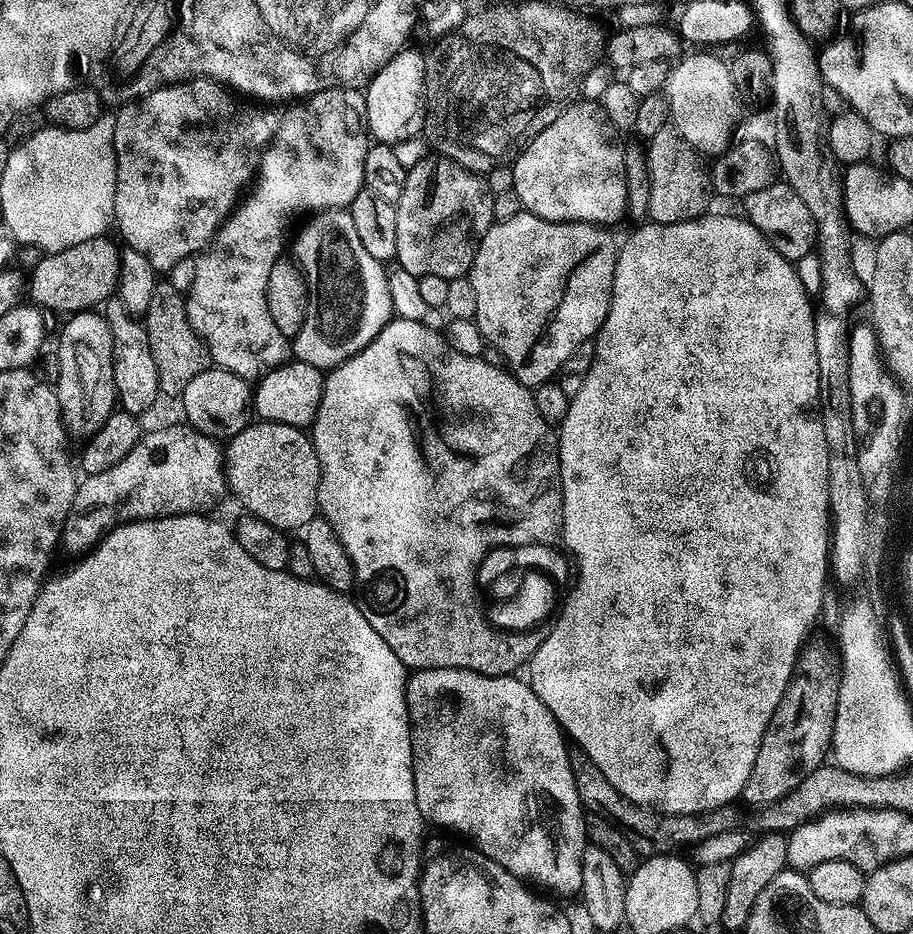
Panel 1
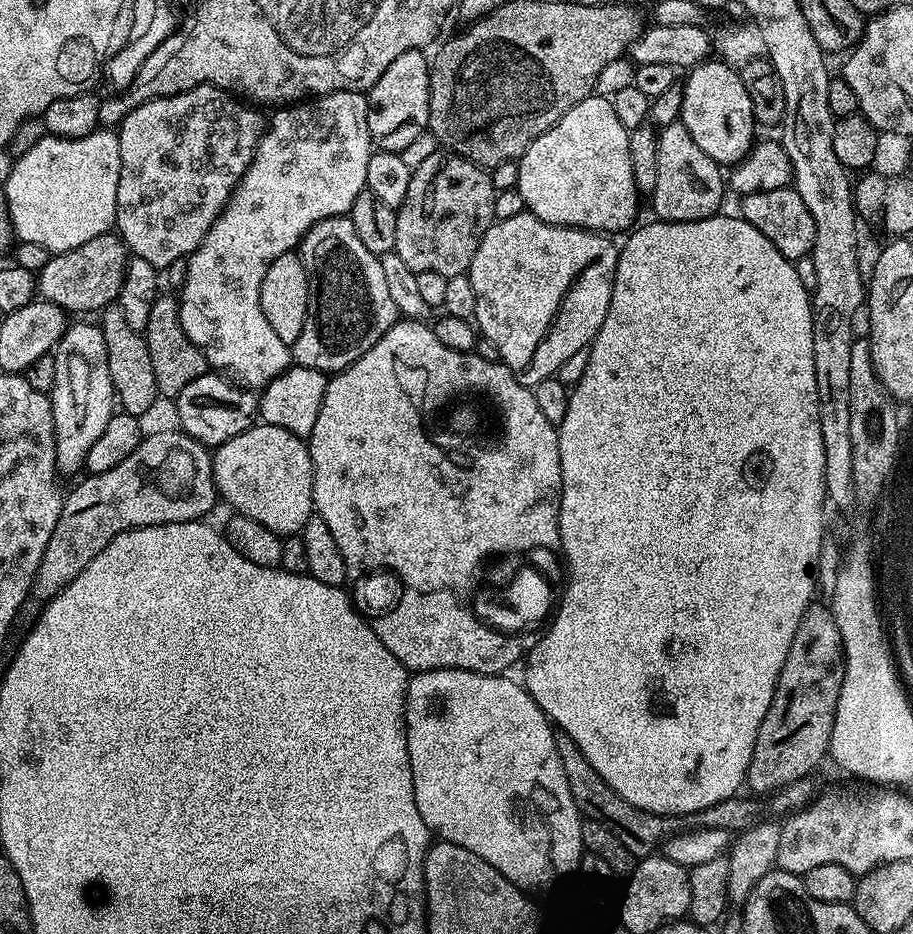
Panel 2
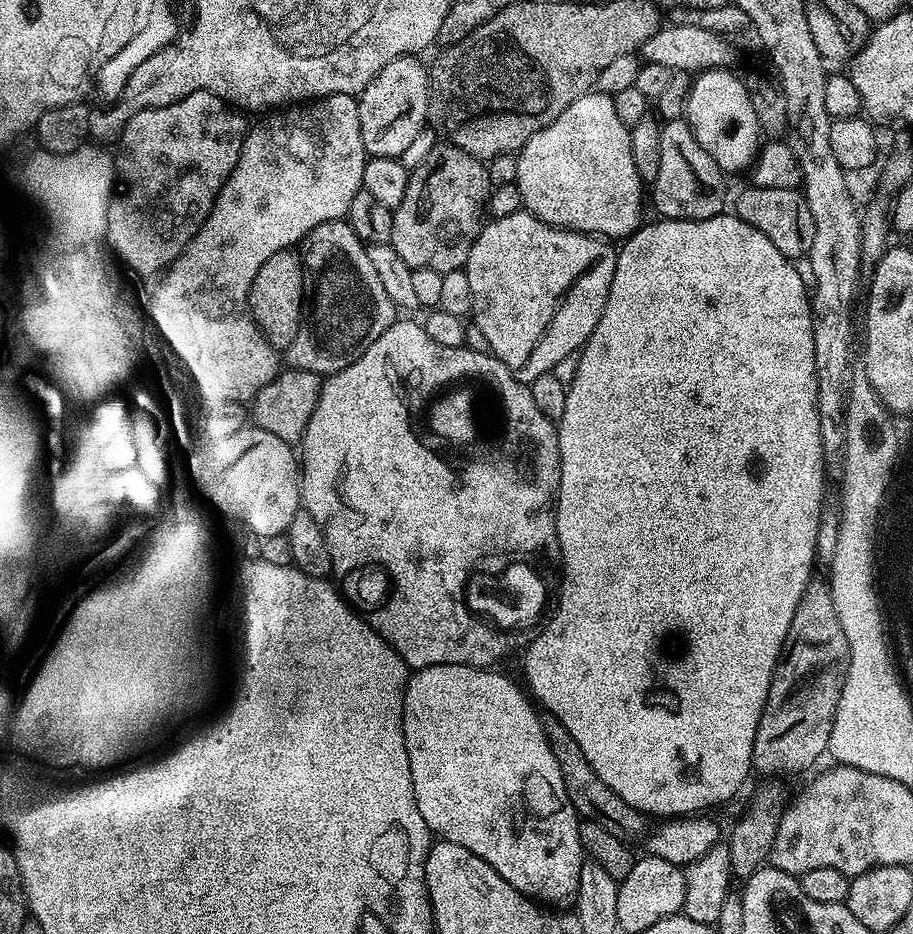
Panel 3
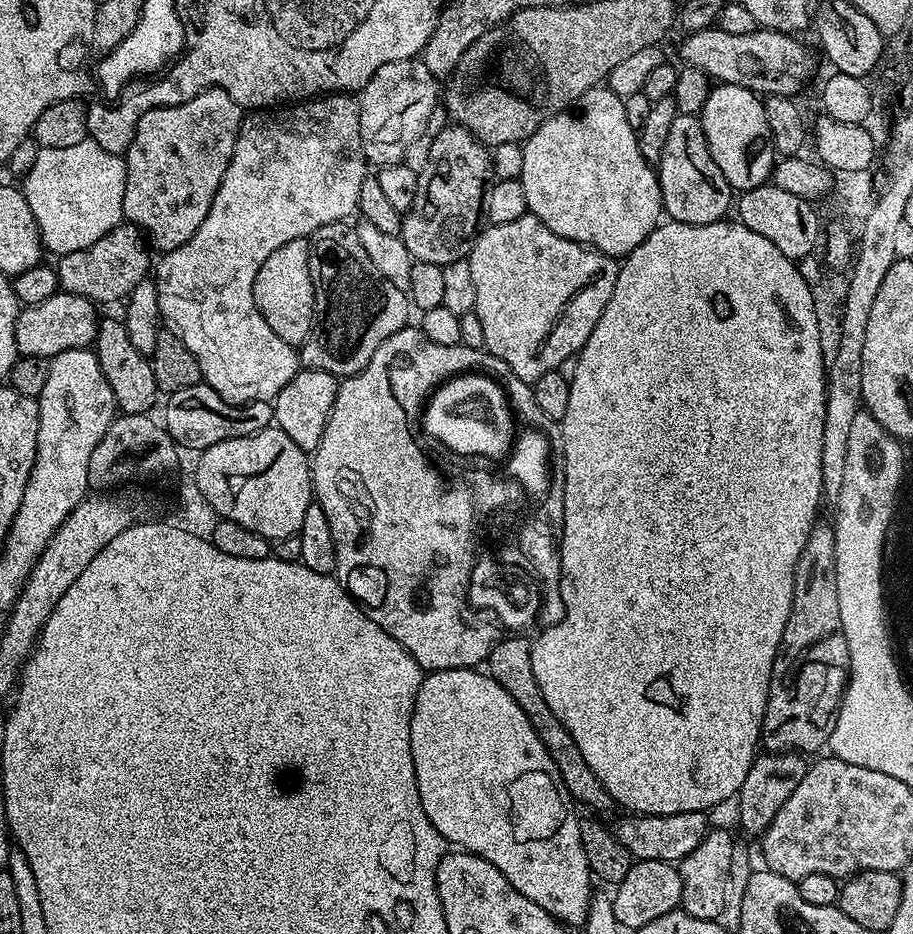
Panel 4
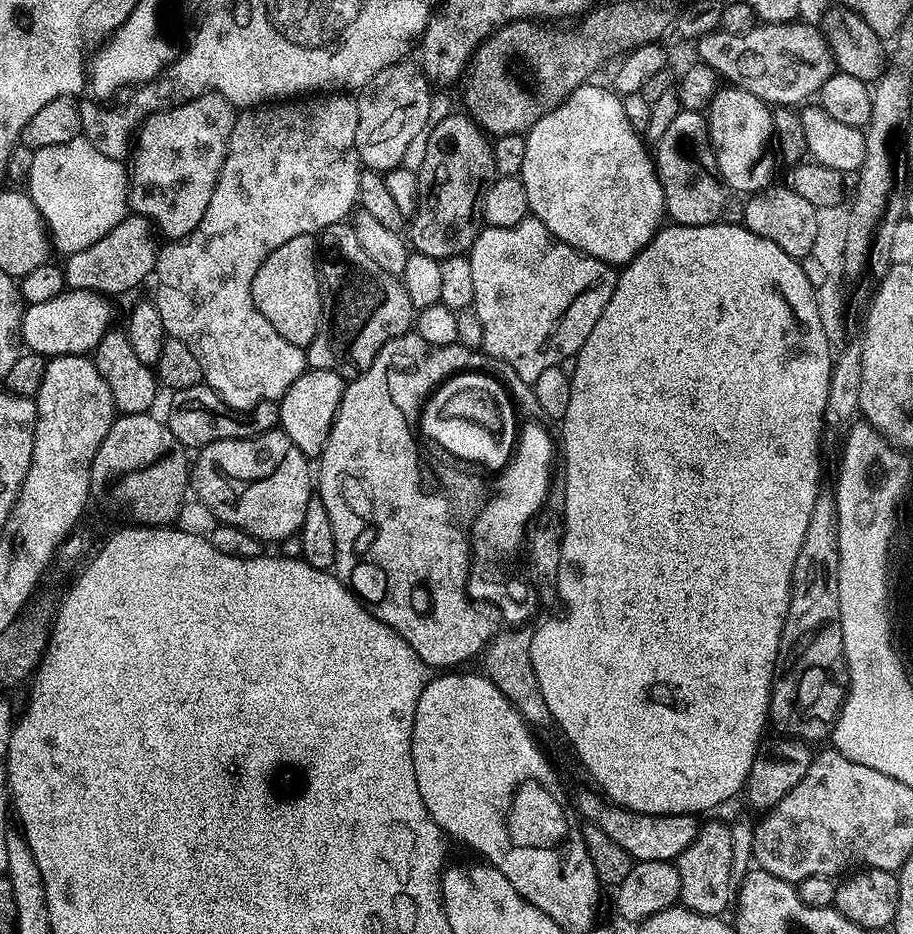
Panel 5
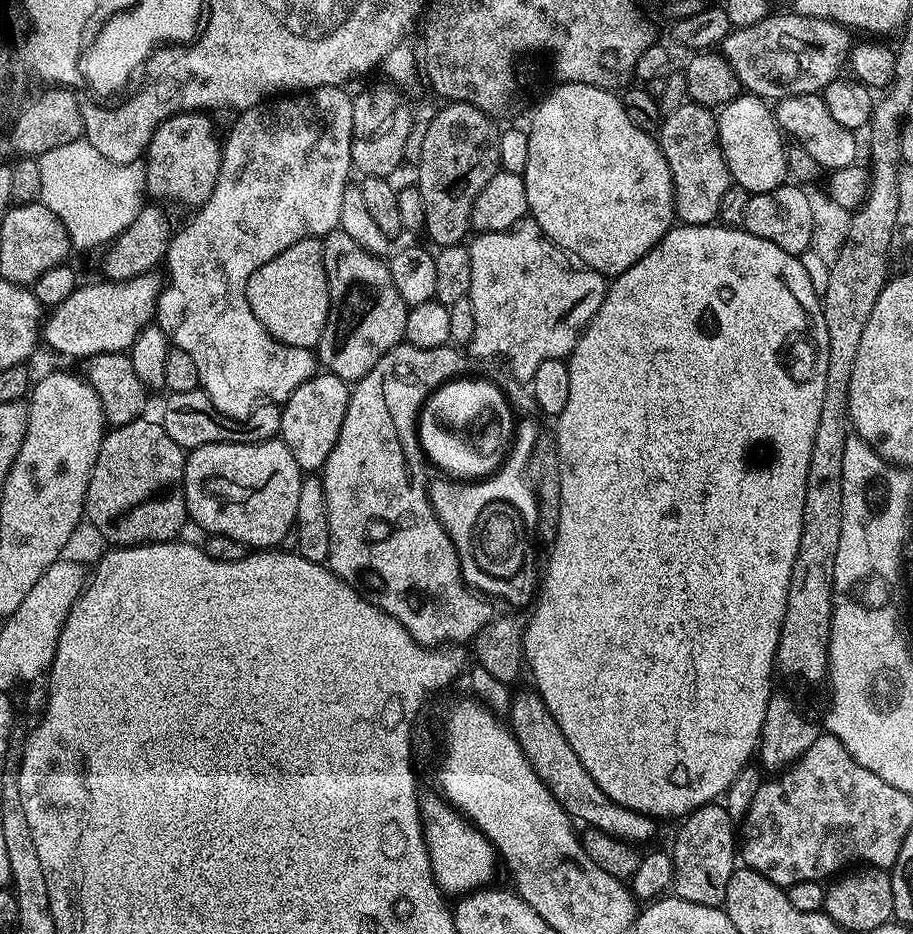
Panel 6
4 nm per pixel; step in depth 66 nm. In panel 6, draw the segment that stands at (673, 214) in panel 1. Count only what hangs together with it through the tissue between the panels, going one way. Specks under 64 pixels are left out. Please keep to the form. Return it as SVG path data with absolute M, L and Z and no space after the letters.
M687 102L680 109L667 113L660 125L658 143L670 166L675 219L680 224L713 223L728 196L728 187L733 187L732 175L720 149L716 117L713 109Z

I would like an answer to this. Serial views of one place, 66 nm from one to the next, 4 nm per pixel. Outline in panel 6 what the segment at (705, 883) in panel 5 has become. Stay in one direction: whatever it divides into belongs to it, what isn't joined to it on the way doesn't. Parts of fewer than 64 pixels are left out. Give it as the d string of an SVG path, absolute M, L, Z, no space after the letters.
M713 802L696 808L683 817L680 833L670 847L673 864L671 887L686 902L711 908L723 905L726 886L738 867L738 832L723 803Z

